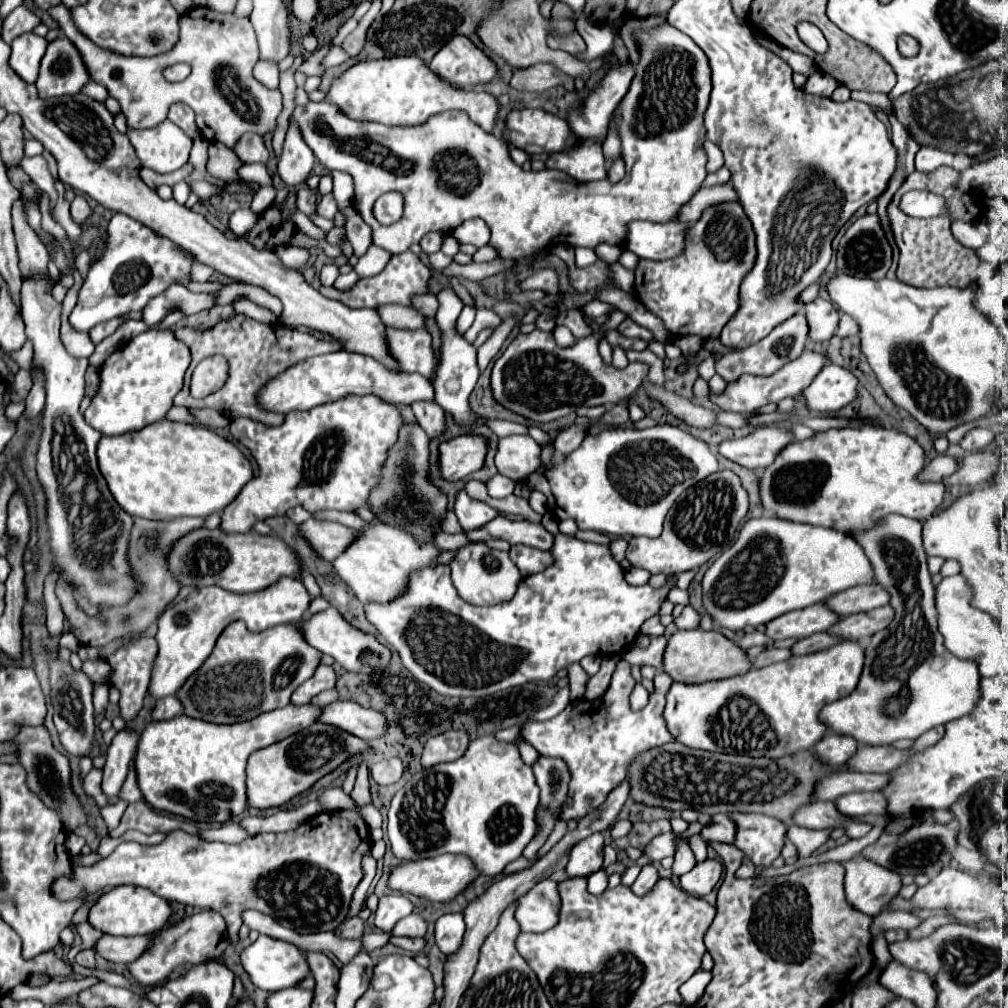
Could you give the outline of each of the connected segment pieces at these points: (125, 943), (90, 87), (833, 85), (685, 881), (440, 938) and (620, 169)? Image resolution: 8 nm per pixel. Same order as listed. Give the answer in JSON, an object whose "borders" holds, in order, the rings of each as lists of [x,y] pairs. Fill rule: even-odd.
{"borders":[[[[102,936],[92,950],[96,954],[100,954],[104,960],[108,962],[118,962],[118,964],[130,964],[134,962],[152,942],[146,936],[130,936],[130,938],[122,938],[122,936]]],[[[90,80],[90,84],[86,84],[86,88],[82,88],[82,92],[84,92],[86,96],[94,98],[94,100],[100,100],[100,102],[104,102],[104,100],[108,98],[108,90],[106,90],[102,84],[96,84],[96,82],[92,82],[92,80]]],[[[816,70],[814,74],[810,74],[808,76],[808,82],[806,82],[806,86],[804,86],[804,90],[806,92],[810,92],[810,94],[824,94],[824,96],[832,96],[832,92],[838,88],[838,82],[832,78],[832,76],[828,76],[828,74],[824,74],[824,72],[820,72],[820,70]]],[[[718,860],[698,862],[688,874],[680,876],[680,888],[692,896],[706,896],[714,890],[722,874],[722,864]]],[[[444,914],[436,920],[436,930],[434,930],[434,940],[436,946],[444,952],[456,952],[462,936],[464,936],[466,924],[464,924],[464,916],[462,914]]],[[[618,158],[610,168],[608,168],[608,180],[612,182],[612,184],[616,184],[616,182],[620,182],[624,178],[624,164],[622,164],[622,158]]]]}

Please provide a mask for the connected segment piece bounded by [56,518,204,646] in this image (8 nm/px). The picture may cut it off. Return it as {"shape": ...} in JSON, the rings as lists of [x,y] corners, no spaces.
{"shape":[[[136,518],[132,534],[130,534],[128,558],[130,558],[134,578],[140,582],[140,592],[138,596],[134,596],[134,600],[128,606],[116,608],[110,614],[102,614],[94,618],[86,616],[80,608],[74,606],[74,596],[70,596],[70,584],[56,584],[56,594],[62,602],[62,610],[72,626],[72,632],[78,636],[78,640],[88,646],[104,646],[112,642],[114,638],[146,630],[158,618],[158,614],[166,608],[166,604],[170,604],[176,598],[180,590],[180,586],[174,584],[174,580],[170,580],[170,572],[166,572],[166,552],[170,550],[170,544],[178,540],[178,536],[184,536],[186,532],[190,532],[190,528],[200,528],[202,524],[204,524],[204,518],[174,518],[168,522],[150,522],[144,518]]]}

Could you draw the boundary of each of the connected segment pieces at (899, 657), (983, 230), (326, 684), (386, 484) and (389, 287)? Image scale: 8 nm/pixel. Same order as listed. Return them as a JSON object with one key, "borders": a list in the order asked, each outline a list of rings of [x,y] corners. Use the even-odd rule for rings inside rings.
{"borders":[[[[888,514],[878,520],[872,528],[864,532],[850,532],[850,536],[862,544],[866,556],[874,564],[878,574],[878,584],[882,584],[890,594],[890,606],[894,608],[894,620],[888,628],[876,632],[866,646],[866,662],[860,676],[858,686],[846,698],[826,704],[820,710],[820,722],[826,724],[834,734],[850,736],[858,744],[882,746],[894,744],[896,740],[918,738],[926,730],[956,720],[974,708],[974,700],[978,698],[978,666],[972,660],[960,660],[950,656],[946,648],[942,648],[942,634],[936,626],[934,616],[934,586],[930,580],[930,572],[926,566],[926,554],[922,548],[922,522],[914,518],[906,518],[900,514]]],[[[954,222],[952,224],[952,234],[966,248],[978,248],[978,246],[982,246],[986,242],[988,226],[984,222],[970,222],[970,224]]],[[[320,664],[316,668],[316,672],[294,692],[292,696],[292,704],[308,704],[310,698],[314,698],[316,694],[334,688],[336,684],[336,674],[332,670],[332,666],[324,666]]],[[[404,424],[398,440],[388,450],[388,458],[382,464],[380,482],[368,496],[368,508],[374,516],[388,526],[402,528],[412,534],[418,542],[432,542],[440,532],[440,524],[448,512],[448,496],[428,480],[430,474],[430,438],[420,424]]],[[[410,250],[402,252],[402,254],[394,254],[388,262],[388,266],[372,278],[360,278],[350,290],[342,292],[336,288],[320,288],[320,294],[326,298],[334,298],[350,308],[378,308],[384,304],[402,304],[402,306],[412,306],[412,298],[420,296],[420,294],[428,294],[430,282],[430,270],[418,260],[416,254],[412,254]]]]}

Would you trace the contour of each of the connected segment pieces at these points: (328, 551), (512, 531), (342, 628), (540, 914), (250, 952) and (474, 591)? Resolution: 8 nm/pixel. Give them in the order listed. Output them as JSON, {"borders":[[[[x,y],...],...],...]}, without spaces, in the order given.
{"borders":[[[[306,520],[298,526],[300,536],[310,544],[310,548],[324,560],[334,560],[354,536],[358,536],[356,530],[346,528],[336,522],[322,522],[322,520]]],[[[494,518],[484,528],[478,528],[478,532],[468,534],[470,540],[490,540],[490,538],[502,538],[506,542],[524,544],[538,550],[552,550],[554,536],[542,526],[528,520],[512,522],[508,518]]],[[[332,606],[326,608],[326,610],[322,610],[322,612],[318,612],[318,614],[314,614],[314,616],[310,616],[308,620],[298,622],[298,630],[302,632],[304,640],[306,640],[312,648],[320,650],[322,654],[330,654],[342,668],[352,670],[352,672],[364,672],[366,660],[362,660],[360,656],[362,656],[366,650],[372,652],[374,656],[378,656],[376,660],[384,660],[384,662],[386,662],[386,660],[390,658],[388,648],[384,648],[374,636],[364,634],[364,632],[356,630],[356,628],[350,628],[350,624],[346,624],[346,620],[342,620],[340,612],[338,612],[336,608],[332,608]]],[[[550,878],[540,880],[522,898],[518,898],[516,920],[522,932],[546,932],[558,924],[560,896],[558,884]]],[[[260,936],[256,942],[252,942],[248,948],[244,948],[240,954],[240,962],[250,976],[250,982],[256,988],[266,990],[266,992],[276,992],[282,988],[296,986],[304,976],[308,976],[308,964],[306,964],[304,952],[300,952],[298,948],[294,948],[288,942],[274,940],[270,936]]],[[[470,544],[466,548],[460,548],[456,558],[450,562],[452,568],[452,582],[458,590],[458,596],[474,606],[494,606],[512,600],[516,594],[518,582],[522,580],[522,574],[518,566],[510,560],[508,552],[492,550],[486,544]]]]}

